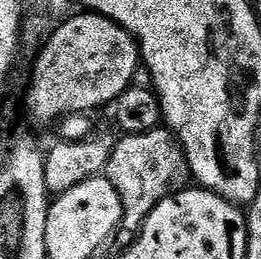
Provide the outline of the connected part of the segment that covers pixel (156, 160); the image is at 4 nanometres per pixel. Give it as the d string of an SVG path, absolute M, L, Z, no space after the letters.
M165 127L144 131L144 135L122 135L114 142L104 176L116 187L122 204L121 232L137 235L154 208L164 199L191 188L190 164L178 138Z

